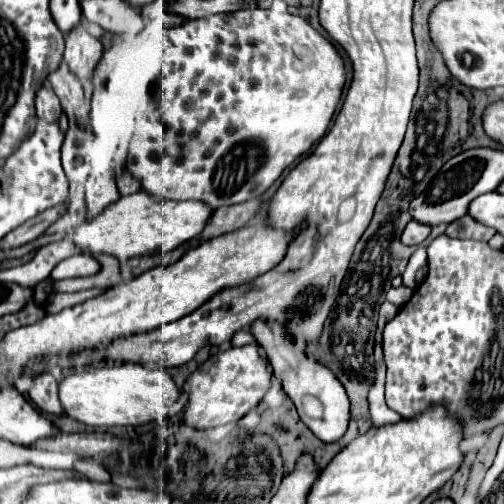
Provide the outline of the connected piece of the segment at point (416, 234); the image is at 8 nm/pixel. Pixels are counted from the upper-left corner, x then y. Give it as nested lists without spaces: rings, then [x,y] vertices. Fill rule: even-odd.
[[[412,220],[406,228],[404,228],[404,234],[402,234],[402,242],[412,246],[412,244],[422,244],[428,236],[430,236],[430,230],[432,226],[428,224],[420,224],[416,220]]]

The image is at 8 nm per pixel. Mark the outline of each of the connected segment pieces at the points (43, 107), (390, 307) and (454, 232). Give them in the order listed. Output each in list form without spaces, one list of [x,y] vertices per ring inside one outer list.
[[[42,84],[42,88],[36,92],[36,114],[44,120],[58,120],[62,114],[60,98],[56,92],[52,92],[50,84]]]
[[[384,302],[384,304],[380,306],[378,330],[382,330],[382,328],[384,328],[384,324],[386,324],[390,318],[394,318],[394,316],[396,316],[396,312],[398,312],[398,306],[394,306],[394,304],[390,304],[390,302]]]
[[[462,216],[460,220],[454,220],[452,224],[448,224],[446,234],[452,238],[472,238],[472,240],[488,242],[496,234],[496,230],[472,220],[470,216]]]

